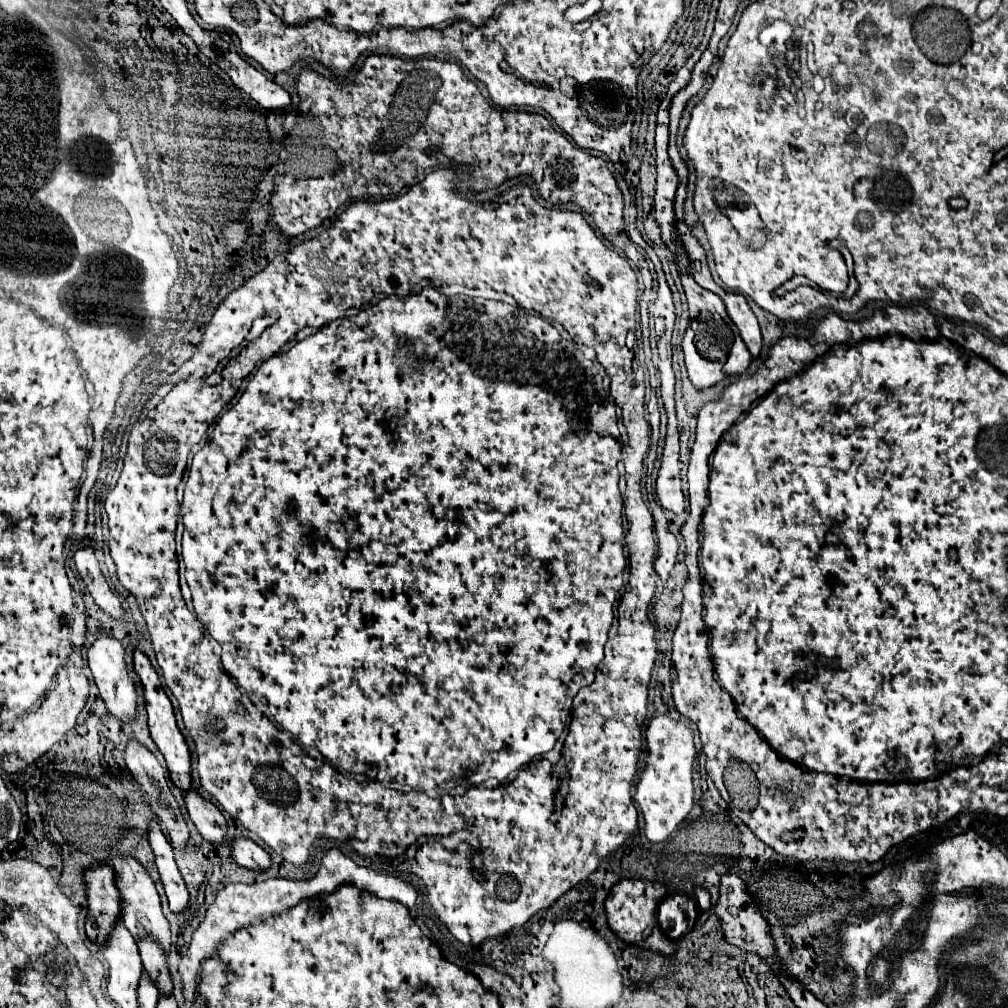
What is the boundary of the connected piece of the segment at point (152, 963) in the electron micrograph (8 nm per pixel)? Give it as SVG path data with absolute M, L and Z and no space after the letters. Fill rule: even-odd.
M137 938L139 954L143 960L143 968L149 974L149 978L155 982L161 994L171 994L173 984L169 978L169 968L167 968L167 956L163 954L163 948L153 940L153 938Z

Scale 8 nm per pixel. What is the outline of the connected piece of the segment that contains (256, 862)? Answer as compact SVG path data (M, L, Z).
M245 836L231 838L231 858L239 866L249 868L249 870L265 870L271 866L271 858L269 858L267 850Z

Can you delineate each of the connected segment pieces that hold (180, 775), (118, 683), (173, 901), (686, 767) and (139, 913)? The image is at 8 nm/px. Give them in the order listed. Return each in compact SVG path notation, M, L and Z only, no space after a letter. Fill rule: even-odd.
M135 648L135 652L133 652L133 668L135 668L135 672L139 674L141 684L143 684L145 710L147 710L147 716L149 716L149 732L151 732L151 738L153 738L153 742L157 744L157 748L161 750L161 754L165 756L165 762L167 762L167 768L169 768L169 772L171 772L173 784L185 792L185 790L191 788L191 754L189 754L189 748L187 748L187 742L185 742L183 734L181 734L179 728L177 728L175 714L173 714L173 706L171 706L165 690L161 688L159 676L157 676L157 672L153 670L149 658L147 658L139 648Z
M99 630L95 642L93 642L91 648L89 648L87 664L89 664L89 670L91 670L91 674L93 674L93 680L95 680L97 688L99 688L99 694L101 694L101 698L103 698L107 710L109 710L113 716L117 716L117 718L121 718L121 720L125 720L125 722L133 720L133 718L135 718L135 712L137 712L137 702L135 702L137 694L135 694L135 684L133 684L133 680L131 680L129 674L127 674L125 652L123 652L121 642L115 640L109 632Z
M151 820L147 826L147 838L149 838L149 844L155 854L155 866L159 870L161 884L163 884L165 894L169 898L169 908L173 912L183 912L189 904L189 892L187 892L187 886L185 886L185 882L179 874L179 868L175 864L173 848L167 842L165 834L161 832L161 826L155 820Z
M657 714L647 732L647 758L645 768L639 776L637 788L635 788L635 800L645 816L645 836L649 842L663 842L667 840L677 826L687 818L689 810L694 805L693 788L693 762L695 758L695 746L691 730L671 720L667 714Z
M117 854L117 856L111 856L111 862L113 862L113 870L115 870L115 886L117 886L119 894L121 894L121 918L123 918L123 924L127 926L127 930L135 938L149 934L165 948L165 952L169 952L169 944L171 944L169 922L161 912L161 900L159 900L159 894L155 890L155 884L151 880L151 876L139 864L139 860L135 860L133 856Z

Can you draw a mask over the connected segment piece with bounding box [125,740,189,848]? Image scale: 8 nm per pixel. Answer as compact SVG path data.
M129 740L127 748L125 748L125 762L127 762L127 768L133 774L133 778L141 784L141 788L143 788L143 792L145 792L151 808L153 808L153 812L159 818L159 822L163 822L163 826L167 828L171 844L175 848L183 848L187 844L187 840L189 840L189 830L187 830L187 824L183 820L183 814L179 810L179 804L177 804L175 796L169 790L169 784L165 780L165 772L161 768L161 764L157 762L157 758L143 744L139 744L137 740Z

